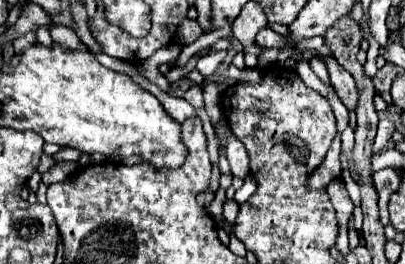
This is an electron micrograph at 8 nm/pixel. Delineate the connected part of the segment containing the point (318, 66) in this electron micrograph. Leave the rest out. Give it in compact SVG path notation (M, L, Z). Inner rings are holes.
M311 58L311 60L309 60L309 64L311 64L311 70L321 78L321 82L323 82L325 86L329 86L329 88L331 88L331 80L329 80L329 74L327 74L325 64L323 64L321 60L317 60L317 58Z

